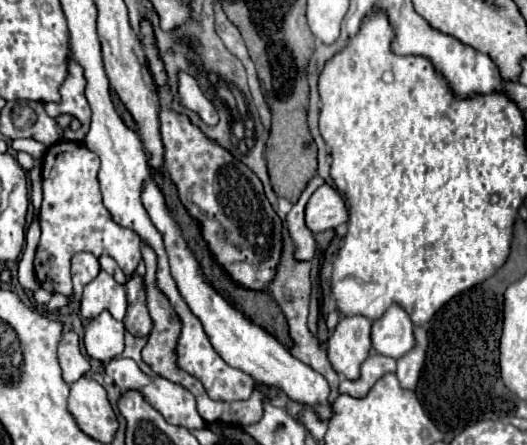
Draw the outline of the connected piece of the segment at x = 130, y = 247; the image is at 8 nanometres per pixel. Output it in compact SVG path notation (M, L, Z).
M59 141L51 145L41 159L43 205L39 215L41 241L35 253L35 277L43 289L69 295L71 291L71 257L79 251L109 255L129 277L141 261L141 239L133 229L121 227L105 209L99 181L99 159L83 143Z

